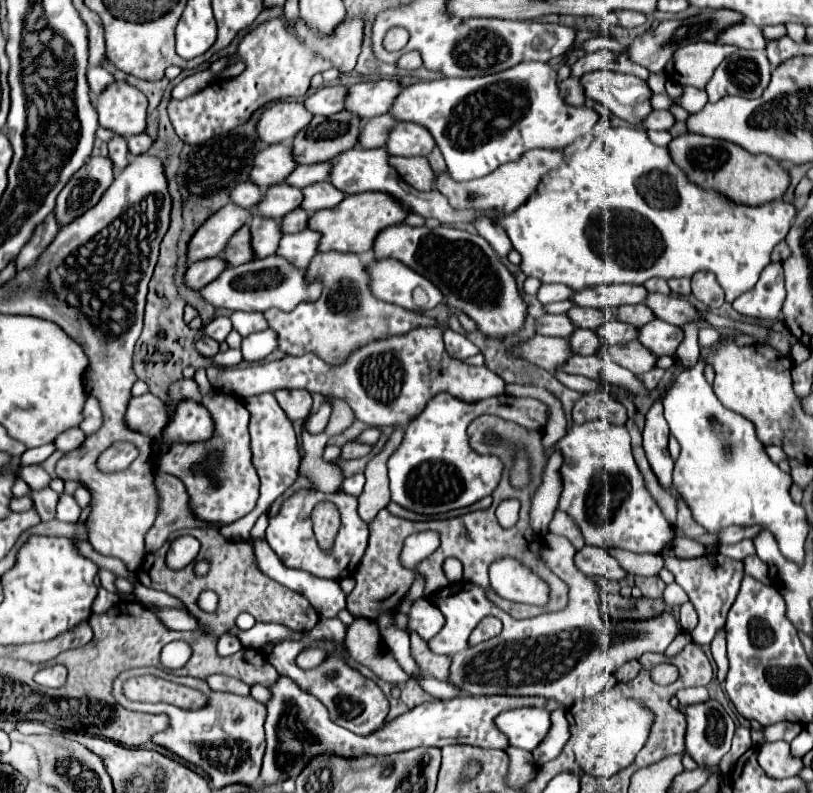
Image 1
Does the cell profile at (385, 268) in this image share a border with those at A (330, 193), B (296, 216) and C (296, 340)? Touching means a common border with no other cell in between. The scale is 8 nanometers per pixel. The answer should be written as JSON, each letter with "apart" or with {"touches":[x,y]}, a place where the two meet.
{"A":"apart","B":"apart","C":{"touches":[386,300]}}

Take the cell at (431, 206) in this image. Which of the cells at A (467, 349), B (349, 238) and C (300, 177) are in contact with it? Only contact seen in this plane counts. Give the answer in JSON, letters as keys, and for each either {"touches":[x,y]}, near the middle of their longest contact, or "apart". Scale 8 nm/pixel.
{"A":"apart","B":{"touches":[386,195]},"C":{"touches":[327,170]}}

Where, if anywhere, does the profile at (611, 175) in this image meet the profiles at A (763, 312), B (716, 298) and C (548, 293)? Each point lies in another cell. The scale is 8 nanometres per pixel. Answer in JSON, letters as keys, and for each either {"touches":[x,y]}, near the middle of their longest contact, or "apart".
{"A":{"touches":[752,286]},"B":{"touches":[716,279]},"C":{"touches":[559,283]}}

